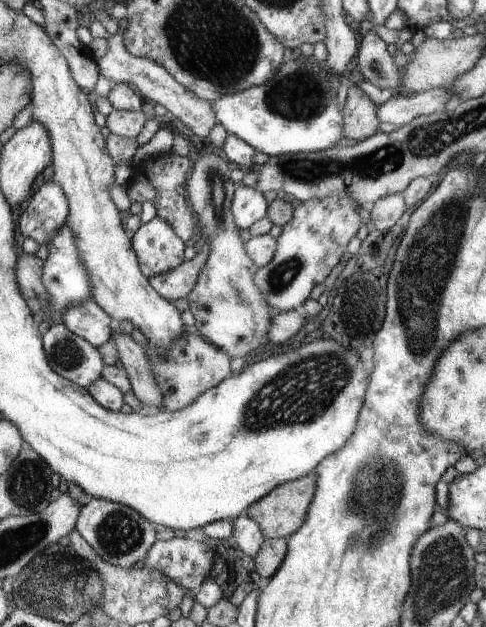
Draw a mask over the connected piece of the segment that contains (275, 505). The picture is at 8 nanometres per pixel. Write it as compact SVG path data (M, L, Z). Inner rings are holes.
M313 471L303 477L279 484L267 496L256 501L245 513L261 526L261 531L266 538L288 538L299 531L301 525L305 523L307 509L315 499L317 478L317 472Z

